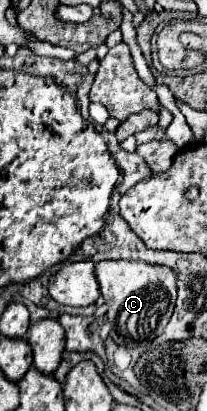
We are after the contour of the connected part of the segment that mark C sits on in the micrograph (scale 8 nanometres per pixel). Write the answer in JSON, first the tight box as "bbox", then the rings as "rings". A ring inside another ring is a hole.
{"bbox":[95,260,177,348],"rings":[[[103,260],[95,264],[95,276],[107,304],[111,338],[129,348],[145,346],[163,334],[177,298],[177,274],[169,266],[157,266],[143,260]]]}

